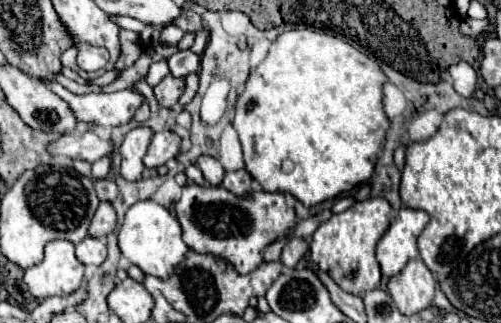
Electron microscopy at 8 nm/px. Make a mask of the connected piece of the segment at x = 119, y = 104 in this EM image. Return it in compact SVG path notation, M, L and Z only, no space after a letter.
M39 79L43 81L49 89L53 89L57 95L61 95L63 99L67 99L71 103L71 109L75 111L77 119L81 123L87 123L87 125L109 125L109 127L115 127L115 125L123 125L123 123L129 123L133 113L143 105L145 97L139 93L139 91L133 91L133 89L123 89L123 91L115 91L115 93L89 93L89 95L73 95L69 93L65 87L61 87L59 83L51 83L51 81L45 81L45 79Z

